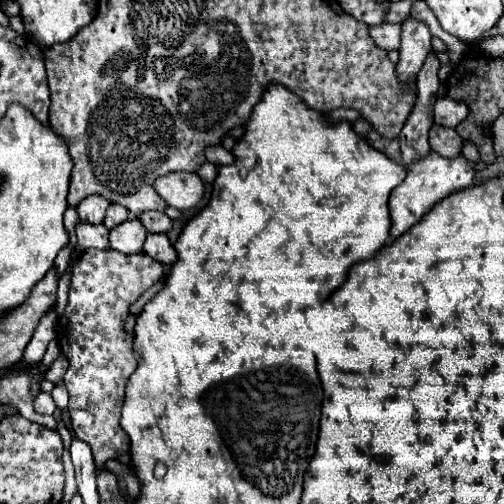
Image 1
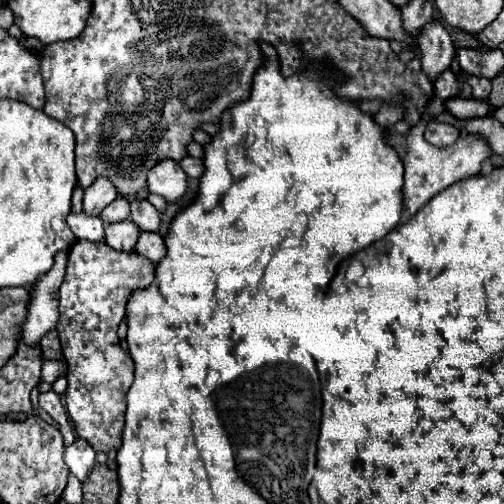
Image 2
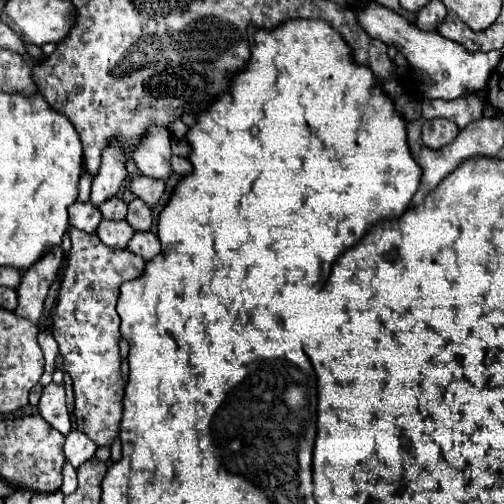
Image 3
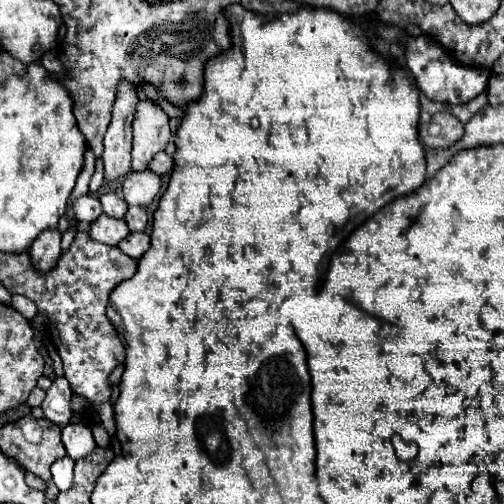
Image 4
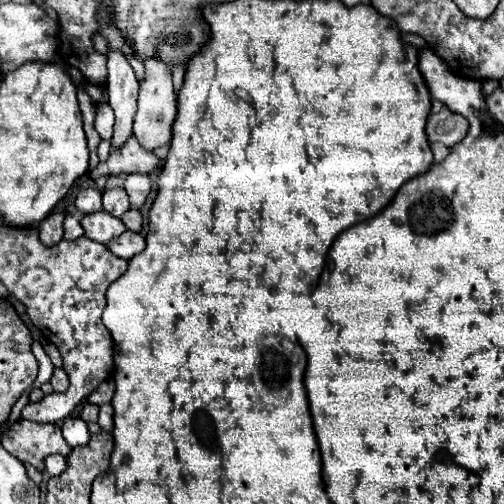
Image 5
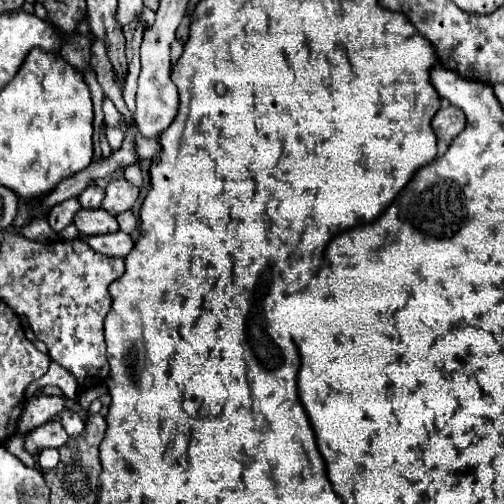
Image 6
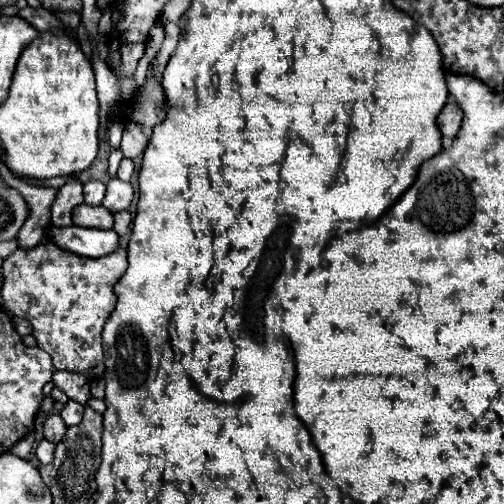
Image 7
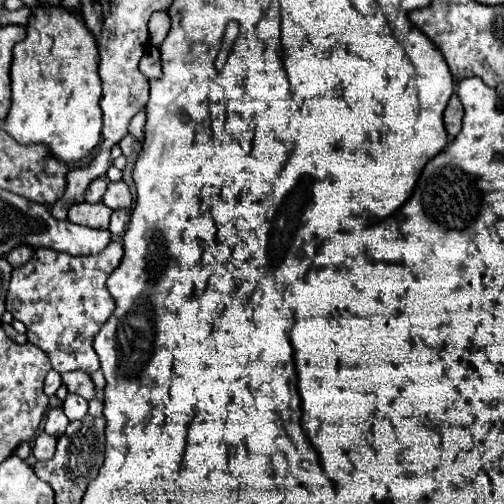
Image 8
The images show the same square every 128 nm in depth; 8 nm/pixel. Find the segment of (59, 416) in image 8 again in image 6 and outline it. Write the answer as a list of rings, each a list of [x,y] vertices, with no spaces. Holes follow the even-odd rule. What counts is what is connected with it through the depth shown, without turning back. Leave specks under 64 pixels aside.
[[[50,420],[48,424],[42,424],[34,430],[30,430],[24,438],[24,448],[28,454],[36,456],[46,448],[60,448],[68,440],[68,434],[64,432],[62,424],[56,420]]]

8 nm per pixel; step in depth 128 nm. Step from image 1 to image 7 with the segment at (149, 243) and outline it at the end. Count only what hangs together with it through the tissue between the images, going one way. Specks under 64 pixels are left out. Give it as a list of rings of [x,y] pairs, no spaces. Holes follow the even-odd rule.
[[[50,226],[50,238],[60,248],[76,252],[78,256],[88,256],[88,258],[100,258],[120,248],[120,236],[114,230],[94,230],[94,228],[86,230],[80,226],[66,226],[66,228]]]

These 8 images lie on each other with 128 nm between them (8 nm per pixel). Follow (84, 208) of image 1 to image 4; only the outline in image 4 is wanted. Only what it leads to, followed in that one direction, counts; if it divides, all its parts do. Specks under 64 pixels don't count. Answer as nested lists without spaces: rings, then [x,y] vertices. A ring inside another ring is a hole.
[[[122,82],[118,86],[112,120],[104,136],[104,186],[132,172],[130,148],[132,148],[132,120],[138,104],[138,94],[132,84]]]

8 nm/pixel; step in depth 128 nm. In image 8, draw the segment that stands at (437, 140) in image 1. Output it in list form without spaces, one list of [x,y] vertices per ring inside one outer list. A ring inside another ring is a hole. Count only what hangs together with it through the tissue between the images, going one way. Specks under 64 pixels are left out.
[[[452,94],[448,106],[446,106],[446,112],[444,112],[444,126],[446,126],[446,132],[450,136],[456,136],[462,128],[462,116],[464,116],[464,110],[462,110],[462,104],[458,100],[456,94]]]

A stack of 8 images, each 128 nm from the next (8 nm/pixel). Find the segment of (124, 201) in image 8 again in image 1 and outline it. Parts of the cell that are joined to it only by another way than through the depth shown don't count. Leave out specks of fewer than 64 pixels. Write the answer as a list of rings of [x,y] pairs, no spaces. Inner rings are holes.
[[[110,204],[110,208],[106,210],[106,218],[104,218],[104,226],[106,228],[116,228],[118,224],[122,224],[124,220],[128,220],[128,210],[120,208],[116,204]]]

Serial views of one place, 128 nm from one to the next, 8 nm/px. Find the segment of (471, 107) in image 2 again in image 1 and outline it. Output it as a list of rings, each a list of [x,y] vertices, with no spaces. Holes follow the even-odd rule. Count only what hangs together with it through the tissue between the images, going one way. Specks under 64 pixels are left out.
[[[440,98],[434,104],[434,120],[440,126],[456,128],[464,118],[468,116],[468,106],[464,102],[452,100],[452,98]]]

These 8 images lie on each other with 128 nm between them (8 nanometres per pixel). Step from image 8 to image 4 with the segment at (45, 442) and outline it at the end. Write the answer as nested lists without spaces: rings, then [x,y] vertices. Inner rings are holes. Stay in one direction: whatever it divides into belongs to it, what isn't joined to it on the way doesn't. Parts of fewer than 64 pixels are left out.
[[[68,456],[56,460],[52,464],[52,482],[58,486],[60,492],[66,492],[72,488],[72,476],[74,476],[74,460],[68,460]]]

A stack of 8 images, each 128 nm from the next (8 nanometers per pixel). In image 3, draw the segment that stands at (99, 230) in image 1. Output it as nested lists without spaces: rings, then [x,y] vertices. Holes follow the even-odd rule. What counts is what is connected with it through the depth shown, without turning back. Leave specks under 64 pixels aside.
[[[76,202],[68,208],[70,214],[70,226],[88,232],[88,234],[96,234],[96,228],[102,220],[100,210],[96,210],[90,202]]]

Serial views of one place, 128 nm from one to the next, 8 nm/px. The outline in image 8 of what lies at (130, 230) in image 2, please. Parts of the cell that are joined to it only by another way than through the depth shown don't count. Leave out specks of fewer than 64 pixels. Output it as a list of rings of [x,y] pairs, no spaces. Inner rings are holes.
[[[80,202],[80,204],[72,204],[72,208],[68,210],[68,220],[80,226],[88,226],[88,228],[100,228],[106,230],[110,224],[110,214],[112,210],[108,206],[100,204],[90,204],[90,202]]]

